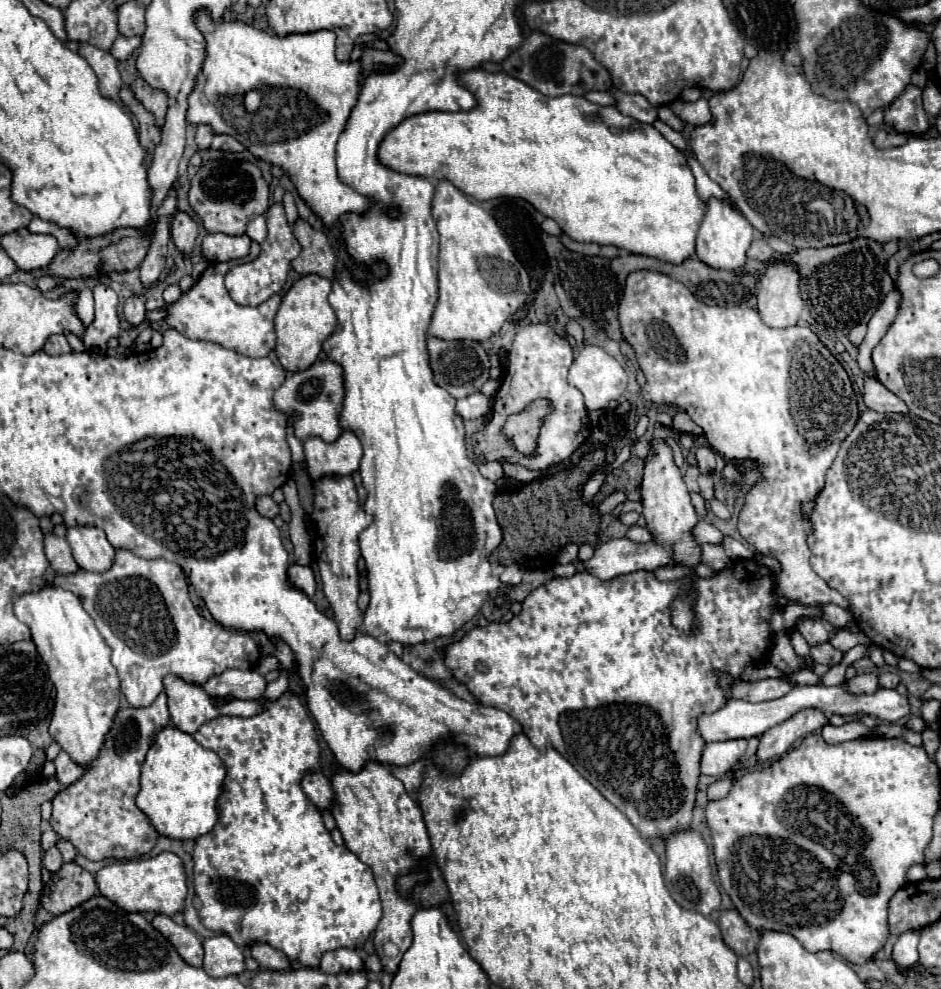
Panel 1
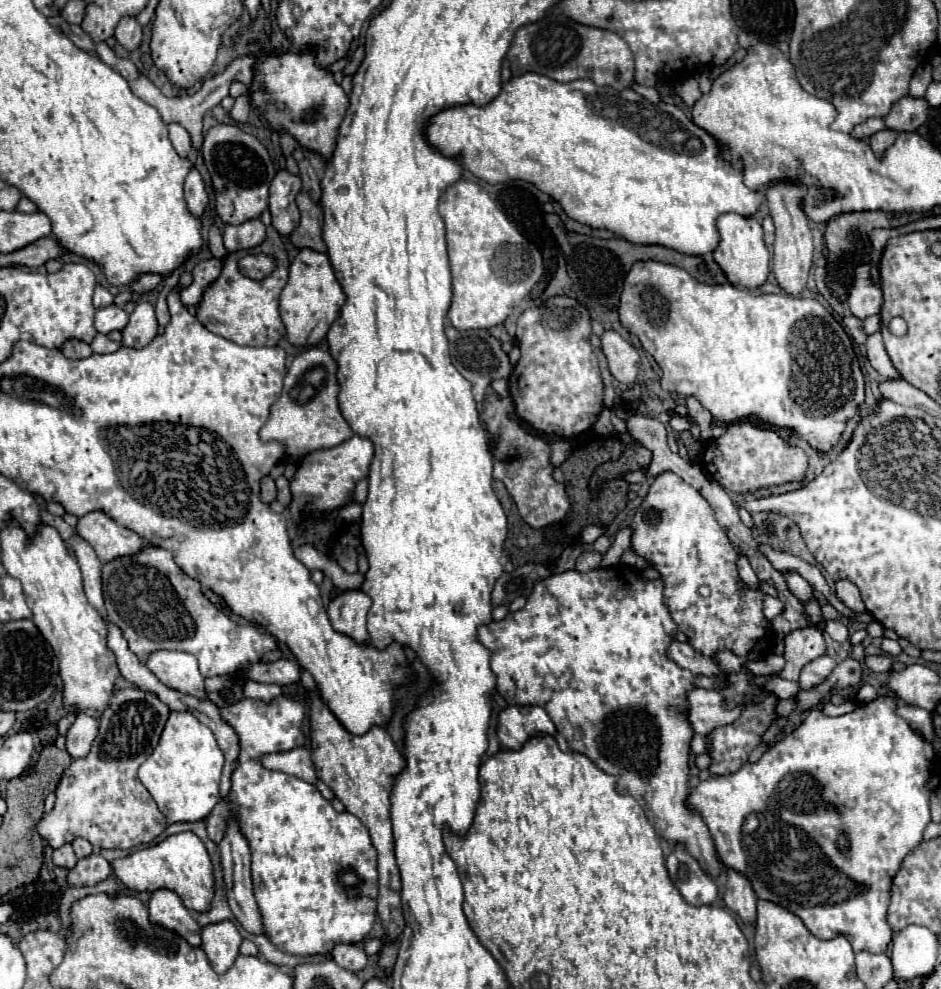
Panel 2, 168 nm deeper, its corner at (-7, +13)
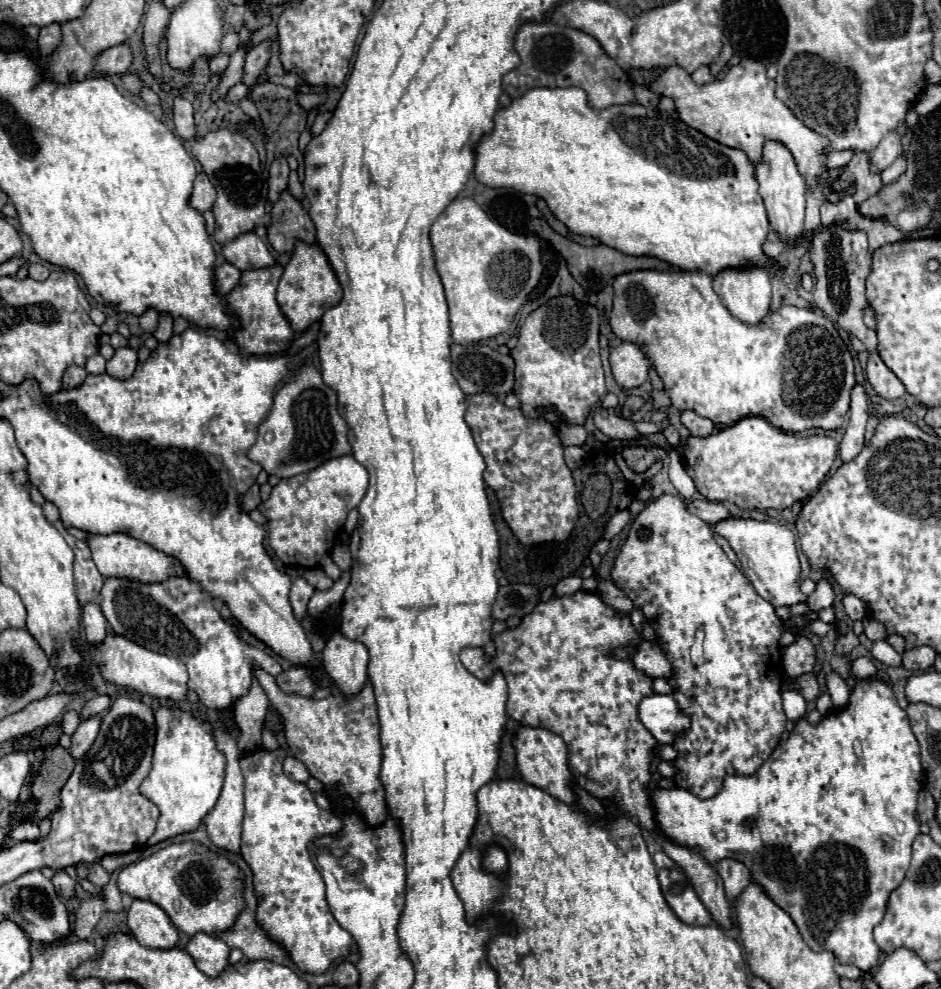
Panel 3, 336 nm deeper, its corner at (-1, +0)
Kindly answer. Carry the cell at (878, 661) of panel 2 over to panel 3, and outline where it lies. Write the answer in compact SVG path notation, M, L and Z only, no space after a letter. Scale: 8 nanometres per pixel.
M858 657L858 659L852 661L850 673L852 673L856 679L868 679L868 677L874 677L876 667L874 667L874 663L872 663L868 657Z

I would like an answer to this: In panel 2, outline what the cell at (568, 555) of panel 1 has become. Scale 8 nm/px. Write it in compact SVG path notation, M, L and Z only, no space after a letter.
M589 525L581 533L581 537L584 543L593 544L595 540L605 534L607 528L600 528L599 526Z

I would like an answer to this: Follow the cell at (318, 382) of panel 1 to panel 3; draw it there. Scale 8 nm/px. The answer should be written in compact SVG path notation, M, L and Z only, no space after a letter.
M304 367L274 397L272 409L258 427L256 443L248 451L248 459L262 465L268 475L280 479L316 469L328 459L348 455L348 425L336 409L336 391L330 389L314 367Z

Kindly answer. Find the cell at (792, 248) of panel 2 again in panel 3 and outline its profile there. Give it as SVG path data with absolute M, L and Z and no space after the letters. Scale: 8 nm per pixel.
M776 141L764 143L762 159L756 163L756 181L760 183L760 197L764 199L770 227L778 231L784 241L794 241L796 237L800 237L804 227L806 185L804 185L804 177L796 167L792 153L788 151L788 147L784 147L784 143L776 143Z

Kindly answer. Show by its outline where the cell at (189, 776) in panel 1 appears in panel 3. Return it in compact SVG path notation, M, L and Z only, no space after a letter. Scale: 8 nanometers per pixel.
M158 707L156 719L156 745L152 771L140 785L140 793L160 809L160 819L154 835L146 845L156 845L168 837L194 831L202 819L212 811L220 797L224 783L226 759L216 747L212 723L194 717L190 711L176 707Z

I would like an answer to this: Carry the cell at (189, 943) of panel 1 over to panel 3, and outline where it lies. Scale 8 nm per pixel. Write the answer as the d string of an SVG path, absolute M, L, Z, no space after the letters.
M134 899L128 909L128 927L136 941L152 949L170 949L178 941L178 931L168 915L152 901Z

